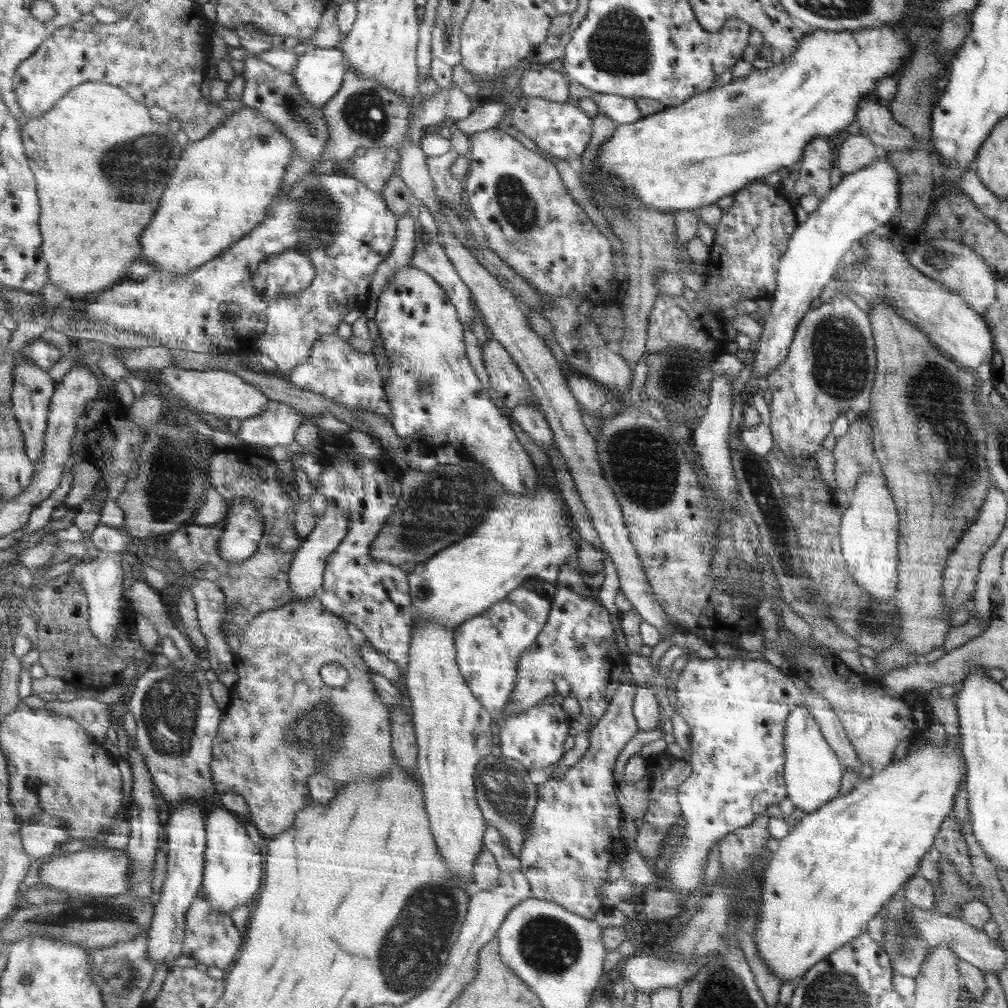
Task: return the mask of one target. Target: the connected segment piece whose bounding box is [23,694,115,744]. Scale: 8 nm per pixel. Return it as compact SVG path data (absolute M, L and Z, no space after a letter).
M33 696L31 698L25 698L23 700L25 706L33 708L33 710L49 710L49 712L61 712L63 718L71 718L75 722L81 724L81 728L85 728L99 744L105 744L107 742L107 732L109 732L109 724L113 726L115 720L113 720L113 714L109 718L109 712L113 710L113 704L103 704L103 702L97 702L91 700L91 698L85 698L85 700L73 700L73 702L53 702L53 700L45 700L45 698L39 698L39 696Z

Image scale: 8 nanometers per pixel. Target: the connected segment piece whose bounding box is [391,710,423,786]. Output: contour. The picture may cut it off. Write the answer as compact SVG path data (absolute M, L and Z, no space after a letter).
M391 710L391 720L395 726L395 758L403 766L403 770L413 776L415 780L419 778L421 786L421 770L419 770L419 744L417 744L417 728L405 714L405 710Z

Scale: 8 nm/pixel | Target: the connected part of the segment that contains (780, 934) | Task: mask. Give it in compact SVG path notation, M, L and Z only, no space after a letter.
M961 734L947 736L941 748L933 748L931 742L919 740L917 744L913 744L913 748L909 750L909 754L905 758L887 764L883 770L873 772L873 776L869 776L869 778L861 778L859 784L851 792L837 796L835 800L827 802L823 808L819 808L819 810L811 812L811 814L805 814L793 826L793 830L787 832L787 836L777 842L777 850L767 860L769 866L765 868L765 874L761 878L761 882L763 882L763 908L761 908L759 930L757 930L755 938L753 938L753 942L757 944L757 952L765 960L765 966L769 968L769 972L777 976L777 980L787 982L787 980L797 980L797 978L805 976L807 970L811 970L817 962L823 962L831 952L839 950L841 946L845 946L847 942L851 942L859 934L867 932L867 922L873 920L875 914L881 912L881 908L887 902L891 902L891 898L905 886L905 882L909 882L909 878L913 878L919 872L919 866L923 864L923 858L927 858L927 854L933 852L935 838L939 836L939 830L941 830L943 822L947 820L947 816L953 810L953 800L955 800L957 792L959 792L959 786L961 786L963 778L967 778L967 762L965 762L961 740L963 740Z

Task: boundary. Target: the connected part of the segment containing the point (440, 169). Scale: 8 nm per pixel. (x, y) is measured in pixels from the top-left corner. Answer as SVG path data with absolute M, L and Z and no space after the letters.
M451 150L443 156L427 158L431 178L435 182L435 192L441 198L441 204L457 210L461 218L465 218L465 210L469 210L469 192L467 192L467 176L457 180L451 174L451 164L459 162L459 150Z

